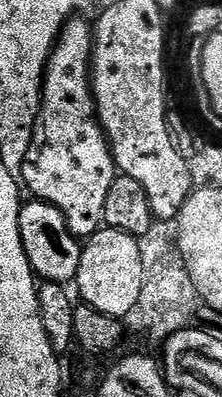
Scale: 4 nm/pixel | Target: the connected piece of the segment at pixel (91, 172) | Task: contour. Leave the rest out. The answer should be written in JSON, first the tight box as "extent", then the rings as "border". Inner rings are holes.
{"extent":[22,17,117,240],"border":[[[72,17],[71,21],[59,33],[59,40],[51,49],[47,61],[47,70],[43,74],[43,99],[39,105],[37,124],[33,128],[33,140],[29,152],[25,152],[22,185],[31,189],[30,197],[57,207],[65,216],[69,228],[75,237],[86,240],[104,229],[105,200],[109,188],[117,177],[115,158],[107,144],[107,136],[99,125],[99,116],[95,113],[95,94],[91,90],[91,55],[93,53],[93,26],[89,21]]]}

